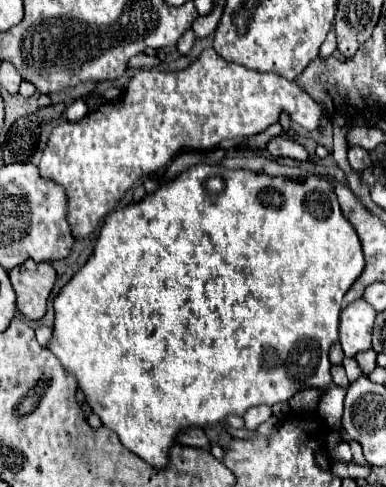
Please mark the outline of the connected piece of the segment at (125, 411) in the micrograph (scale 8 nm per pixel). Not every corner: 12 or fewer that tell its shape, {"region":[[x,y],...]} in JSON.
{"region":[[196,165],[106,217],[48,349],[158,469],[332,383],[332,181]]}

